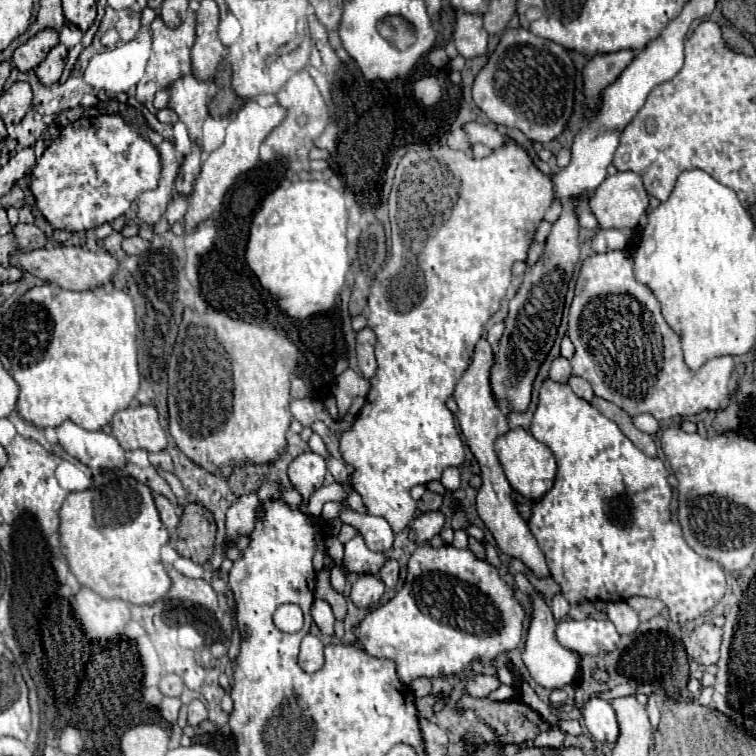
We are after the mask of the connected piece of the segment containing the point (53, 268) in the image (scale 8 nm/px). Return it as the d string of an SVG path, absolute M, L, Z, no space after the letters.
M56 246L56 248L38 248L32 252L18 252L10 256L10 264L44 282L52 282L66 290L88 290L92 286L100 286L108 282L118 268L116 258L112 258L108 252L92 252L80 246Z

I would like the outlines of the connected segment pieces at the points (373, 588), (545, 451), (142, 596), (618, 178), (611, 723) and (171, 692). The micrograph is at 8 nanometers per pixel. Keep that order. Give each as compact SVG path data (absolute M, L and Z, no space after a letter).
M360 574L358 580L352 584L352 594L350 600L358 608L366 608L376 604L384 594L384 582L380 580L378 574Z
M516 428L516 430L510 430L506 436L498 438L496 440L496 454L498 454L498 460L504 468L504 474L510 482L510 486L522 494L524 498L532 500L532 502L538 502L552 486L554 486L554 478L556 478L556 460L550 452L550 448L542 442L538 442L536 438L532 438L530 432L522 430L522 428Z
M114 470L94 474L92 482L98 486L68 494L60 508L60 544L70 572L82 586L88 586L102 598L122 598L132 604L154 604L168 592L170 578L160 562L160 548L168 542L168 530L160 522L152 490L132 476L124 476Z
M618 172L606 176L588 206L600 228L636 228L648 208L648 194L638 174Z
M590 698L582 706L584 726L588 728L590 736L598 742L616 742L618 738L618 722L614 716L612 706L602 698Z
M166 674L166 676L162 676L158 688L164 696L180 696L184 690L184 682L176 674Z

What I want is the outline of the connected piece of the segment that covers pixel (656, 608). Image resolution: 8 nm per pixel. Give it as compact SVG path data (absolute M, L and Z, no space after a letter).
M632 596L632 598L628 598L628 604L630 604L634 610L638 610L642 622L648 620L648 618L652 618L652 616L656 616L656 614L660 614L660 612L664 610L664 602L662 602L662 600L656 600L656 598Z

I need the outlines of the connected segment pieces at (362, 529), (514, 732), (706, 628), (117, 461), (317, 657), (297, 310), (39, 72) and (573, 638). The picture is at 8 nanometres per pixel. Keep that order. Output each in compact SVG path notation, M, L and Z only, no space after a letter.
M342 508L338 518L344 524L350 524L350 526L358 528L362 538L366 540L366 546L372 552L386 554L392 548L394 534L392 534L392 528L388 526L388 522L384 522L384 518L370 516L370 514L358 514L358 512L348 510L348 508Z
M464 694L458 700L458 706L472 708L480 720L496 730L502 744L528 744L536 732L548 730L548 724L540 718L540 714L520 700L492 702L490 698L472 698Z
M706 622L694 628L686 644L686 652L688 652L688 658L692 658L694 662L710 666L710 664L716 664L720 658L720 644L722 644L722 628Z
M66 420L56 428L56 436L70 456L90 468L124 468L126 464L122 446L108 432L90 432Z
M306 634L302 638L298 664L304 672L310 672L310 674L318 672L324 666L324 644L320 638L316 638L314 634Z
M298 180L288 186L276 188L268 194L250 224L250 238L246 244L246 264L260 280L262 288L270 292L276 304L292 318L306 320L314 314L328 312L344 286L350 268L348 242L346 242L346 204L340 192L322 180Z
M58 44L58 46L54 46L54 48L48 52L46 60L34 70L36 76L38 76L38 80L40 80L44 86L50 86L50 84L54 84L54 82L60 78L62 70L64 70L64 64L66 64L66 56L68 56L66 46L64 46L64 44Z
M569 619L558 622L556 640L580 656L592 656L614 650L620 642L620 634L608 619Z

